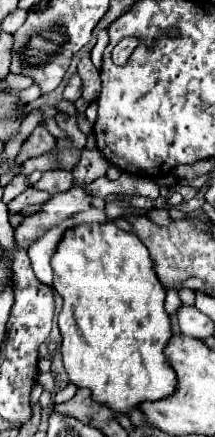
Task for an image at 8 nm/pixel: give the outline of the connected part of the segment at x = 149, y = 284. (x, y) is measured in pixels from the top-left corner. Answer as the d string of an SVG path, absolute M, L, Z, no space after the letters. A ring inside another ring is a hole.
M112 222L104 224L82 224L60 240L52 258L54 268L54 290L62 296L64 308L58 316L62 332L62 360L70 382L78 388L88 388L92 400L108 406L116 414L130 414L144 402L162 400L172 396L176 390L176 372L168 362L164 348L172 338L170 316L164 310L166 290L158 282L152 268L148 248L132 232L124 232Z

